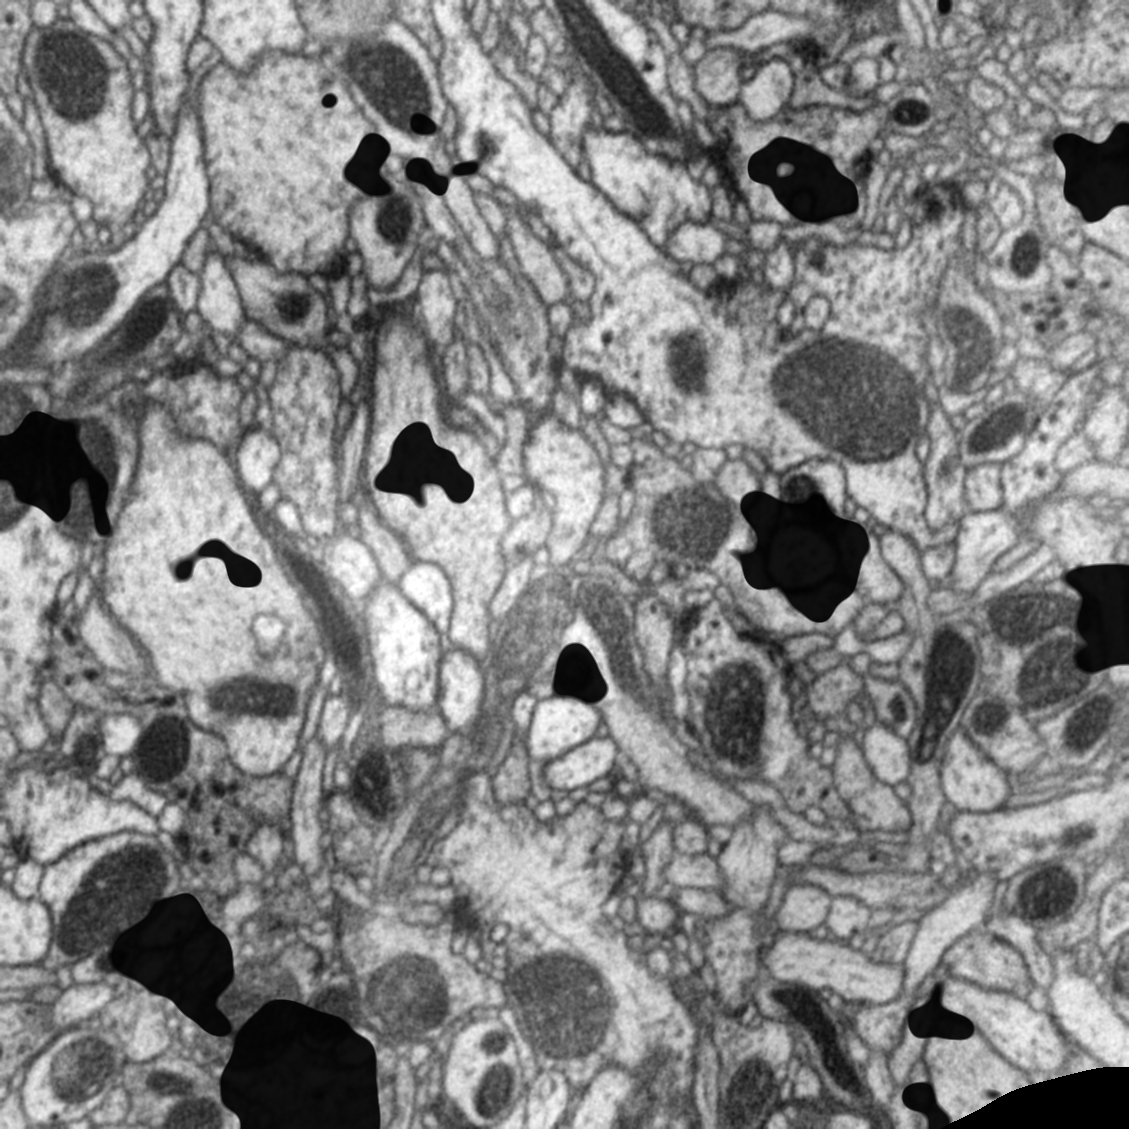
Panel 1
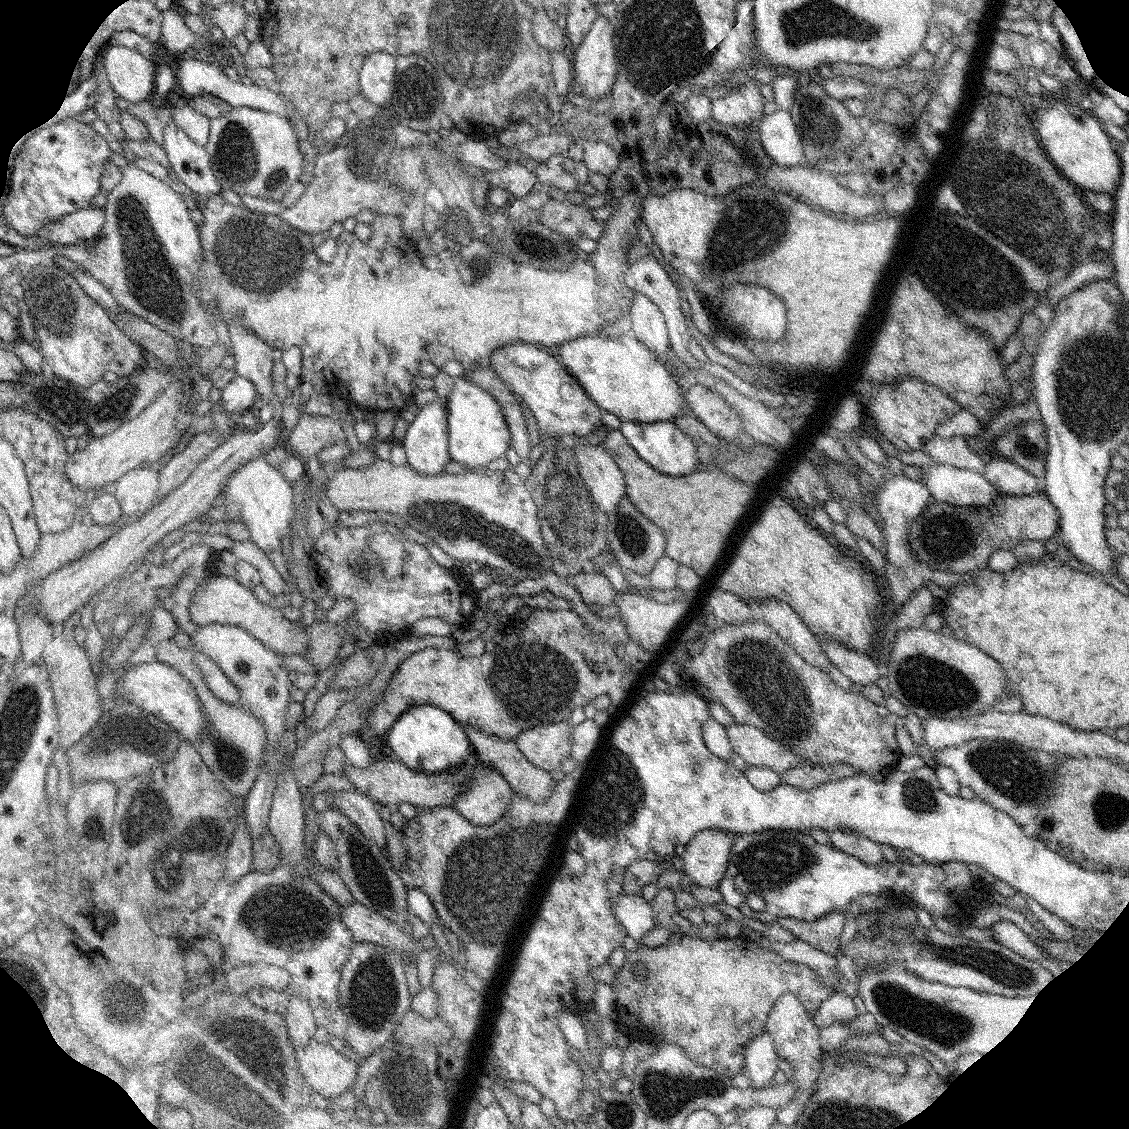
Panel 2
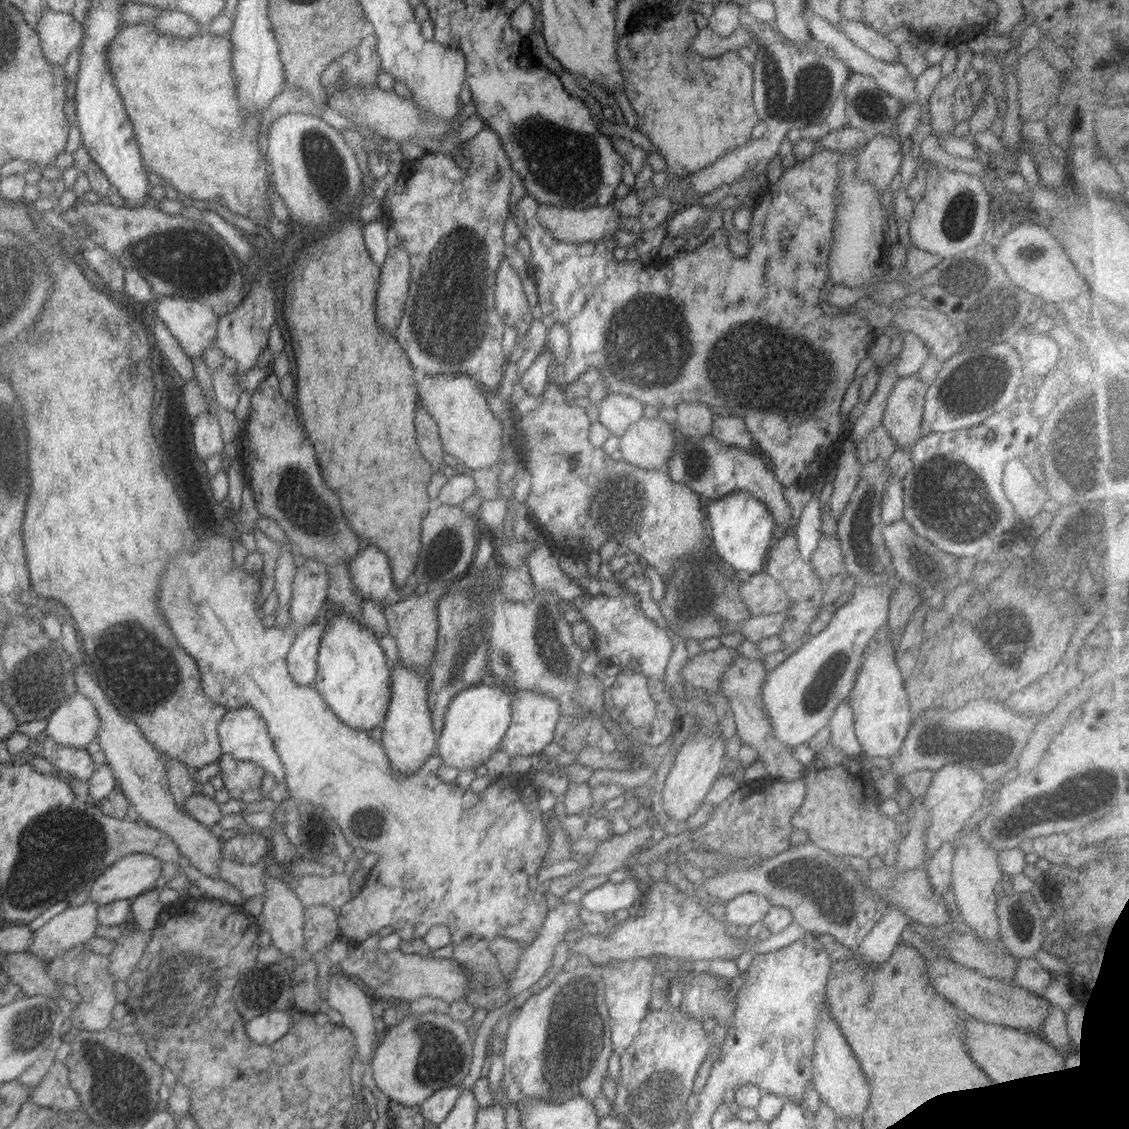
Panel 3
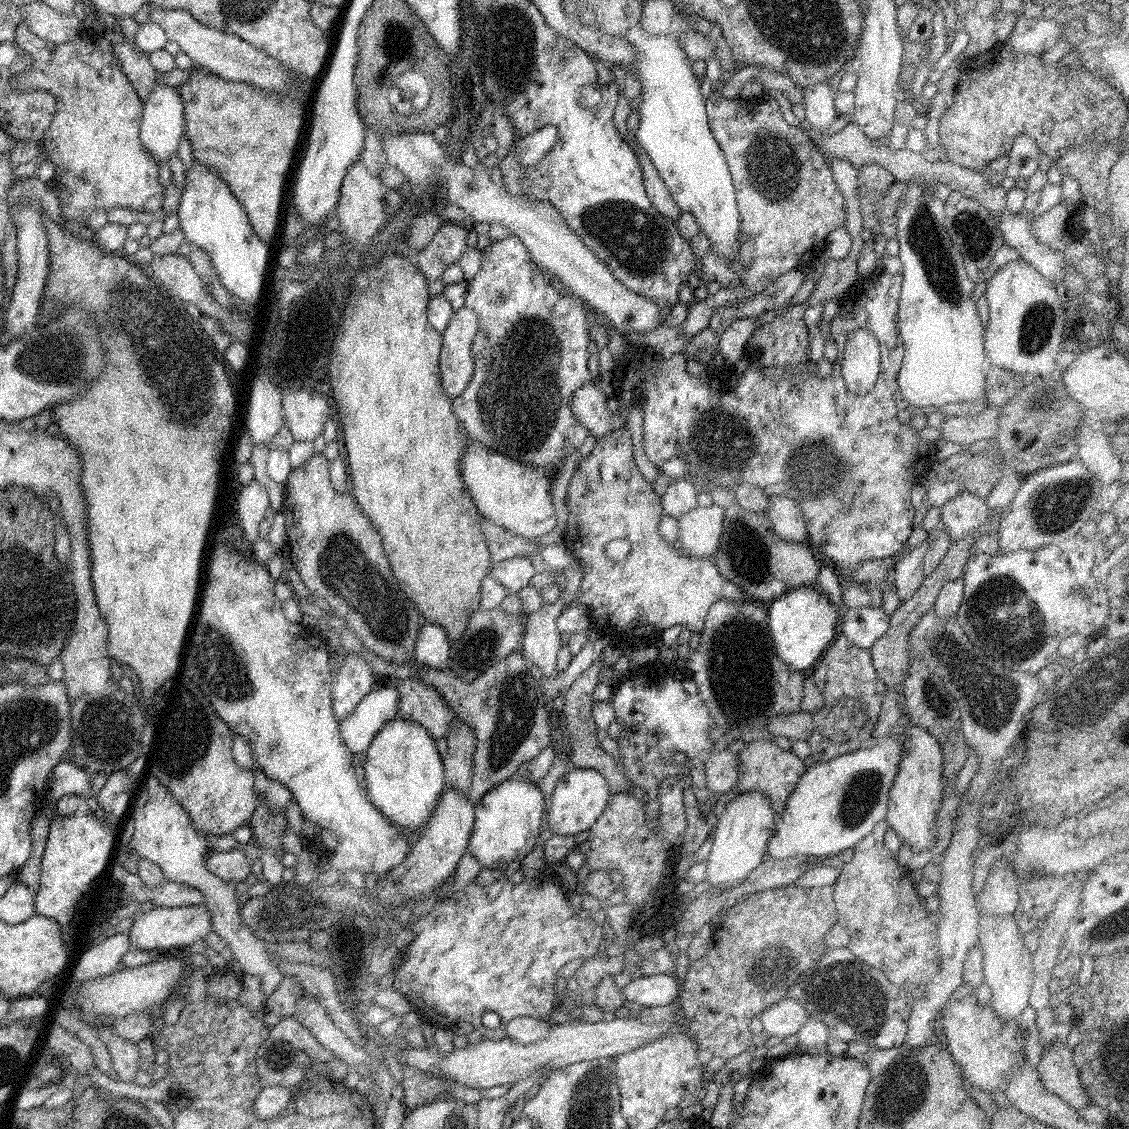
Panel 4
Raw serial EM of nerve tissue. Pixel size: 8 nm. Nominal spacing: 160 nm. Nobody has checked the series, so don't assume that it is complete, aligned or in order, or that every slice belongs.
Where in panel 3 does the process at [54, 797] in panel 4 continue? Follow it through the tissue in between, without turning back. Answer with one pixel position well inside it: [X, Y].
[0, 720]

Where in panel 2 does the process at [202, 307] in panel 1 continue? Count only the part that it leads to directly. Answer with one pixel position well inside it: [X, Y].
[947, 485]

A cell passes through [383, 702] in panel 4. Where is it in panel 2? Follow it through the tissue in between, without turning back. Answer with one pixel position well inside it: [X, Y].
[647, 328]

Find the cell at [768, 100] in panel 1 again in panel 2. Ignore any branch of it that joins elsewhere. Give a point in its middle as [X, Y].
[761, 1061]

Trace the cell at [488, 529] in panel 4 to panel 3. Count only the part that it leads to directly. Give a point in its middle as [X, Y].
[430, 445]

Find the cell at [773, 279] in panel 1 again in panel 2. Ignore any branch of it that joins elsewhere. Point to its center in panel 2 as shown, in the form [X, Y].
[634, 913]

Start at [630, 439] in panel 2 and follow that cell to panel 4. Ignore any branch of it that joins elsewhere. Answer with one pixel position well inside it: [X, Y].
[432, 649]

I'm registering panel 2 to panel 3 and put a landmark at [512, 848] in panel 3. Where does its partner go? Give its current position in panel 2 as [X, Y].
[355, 351]

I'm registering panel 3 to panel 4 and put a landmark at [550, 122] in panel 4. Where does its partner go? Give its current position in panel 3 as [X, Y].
[461, 38]

